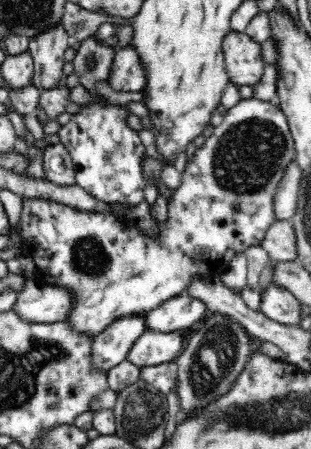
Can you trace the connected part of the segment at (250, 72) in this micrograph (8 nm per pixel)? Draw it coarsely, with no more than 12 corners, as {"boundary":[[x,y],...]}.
{"boundary":[[245,32],[222,39],[229,81],[254,85],[264,71],[261,48]]}

